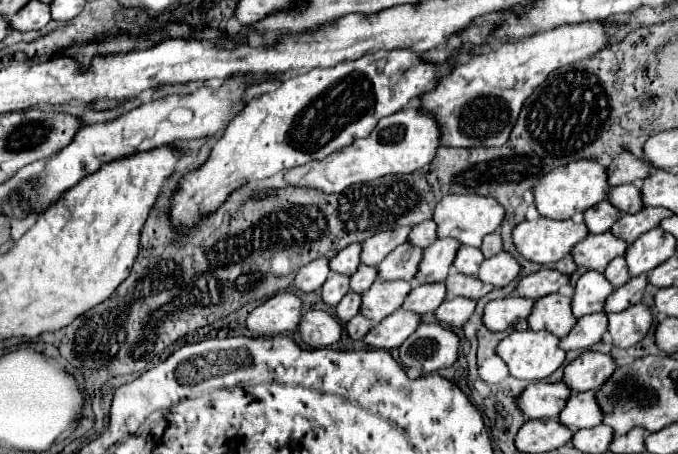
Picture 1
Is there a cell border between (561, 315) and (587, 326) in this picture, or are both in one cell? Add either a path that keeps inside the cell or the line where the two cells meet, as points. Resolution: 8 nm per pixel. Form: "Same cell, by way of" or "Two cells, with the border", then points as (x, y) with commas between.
Two cells, with the border (561, 340), (574, 328), (578, 318)

